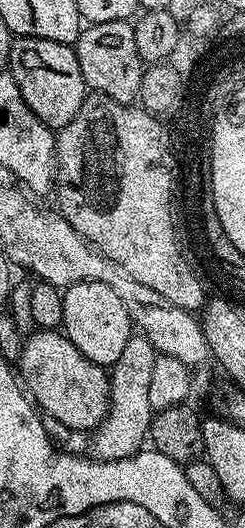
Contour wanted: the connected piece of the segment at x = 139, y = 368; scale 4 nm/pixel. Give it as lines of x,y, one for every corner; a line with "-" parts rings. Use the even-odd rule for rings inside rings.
134,334
131,335
130,341
124,346
120,358
116,358
116,362
109,369
110,408
106,411
106,416
102,419
98,428
101,432
108,430
108,428
112,432
120,432
118,444
120,444
122,452
118,454
118,460
136,455
147,443
150,435
152,409
148,402
148,389
152,379
155,355
150,339
141,334

